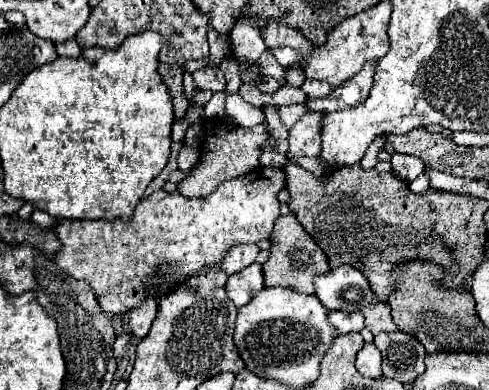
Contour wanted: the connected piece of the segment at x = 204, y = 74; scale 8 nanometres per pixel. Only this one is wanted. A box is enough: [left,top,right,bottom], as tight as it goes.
[192,68,224,92]

